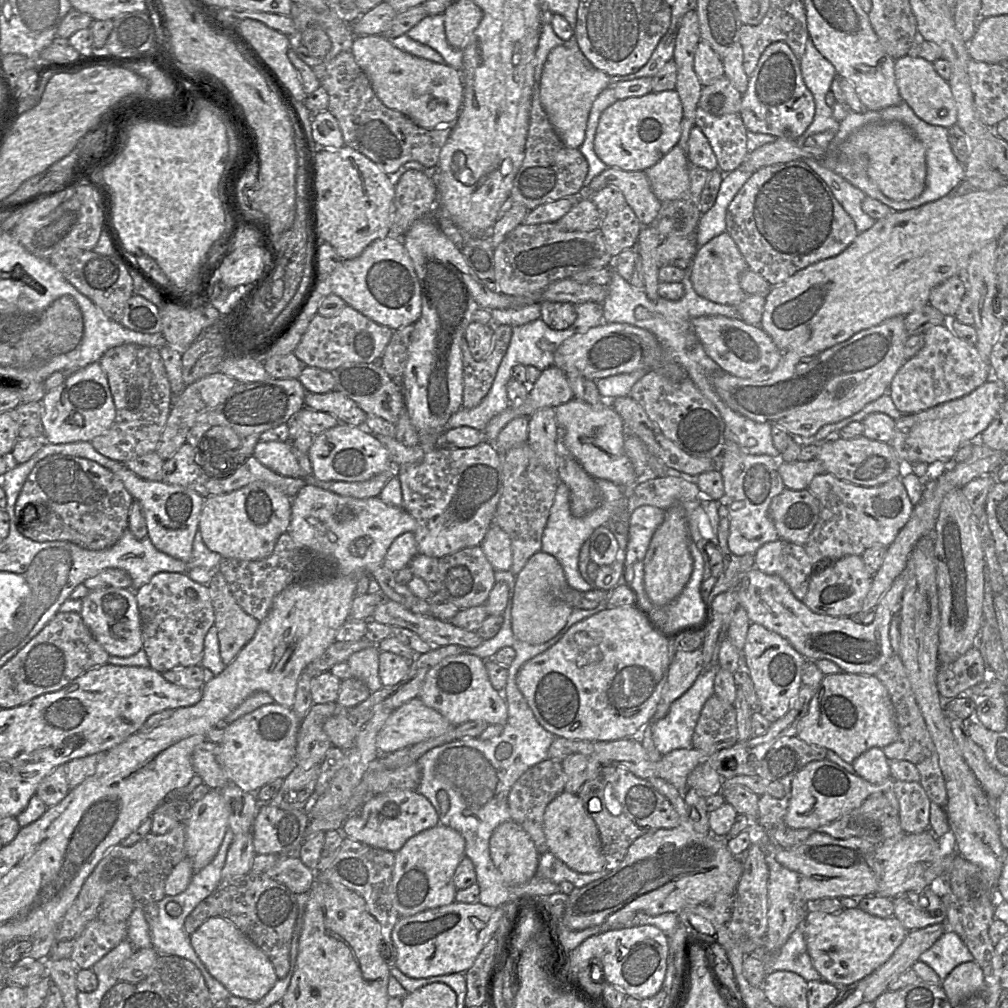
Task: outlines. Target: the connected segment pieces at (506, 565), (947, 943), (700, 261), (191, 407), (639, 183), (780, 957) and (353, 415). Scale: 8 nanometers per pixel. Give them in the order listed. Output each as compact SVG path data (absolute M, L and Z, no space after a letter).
M492 524L487 530L480 546L495 571L507 571L511 569L511 541L501 527Z
M947 931L920 955L919 960L930 966L942 982L956 966L972 962L974 957L956 933Z
M723 232L698 247L691 264L691 283L699 296L718 304L735 307L747 295L740 287L740 278L746 269L747 263L736 243L727 232Z
M215 372L186 386L179 396L173 396L171 392L171 409L155 452L164 461L170 459L186 442L187 435L198 418L223 403L229 393L239 384L245 383L223 373Z
M609 167L587 187L581 188L578 199L590 199L593 194L608 186L615 186L622 192L626 203L643 227L654 223L662 203L654 195L645 171L625 171Z
M802 925L790 935L777 954L767 954L764 946L756 949L752 954L755 954L764 963L766 976L769 972L782 970L793 972L807 982L824 981L814 968L808 954Z
M336 390L322 394L307 392L304 405L305 408L329 413L340 423L366 428L367 414L356 402Z

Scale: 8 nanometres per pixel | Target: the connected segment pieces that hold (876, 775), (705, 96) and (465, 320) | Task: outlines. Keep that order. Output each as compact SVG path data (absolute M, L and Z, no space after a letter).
M873 747L862 753L851 764L856 775L872 784L880 784L890 778L889 759L881 748Z
M725 76L702 88L699 107L714 116L739 114L742 94Z
M433 216L416 220L402 241L413 262L421 286L422 312L414 324L402 386L404 404L412 425L420 435L439 435L449 418L462 408L463 364L461 344L477 310L511 309L551 302L602 304L607 286L578 283L571 278L555 281L528 296L511 296L491 291L472 275L460 250L439 228Z

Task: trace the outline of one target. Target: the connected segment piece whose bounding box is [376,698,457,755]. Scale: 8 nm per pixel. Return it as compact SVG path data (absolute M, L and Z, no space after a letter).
M414 698L391 712L384 726L377 735L376 746L379 750L379 755L392 753L407 746L411 746L427 740L429 738L440 736L446 733L450 728L455 726L457 725L452 725L438 711L426 706L419 698Z

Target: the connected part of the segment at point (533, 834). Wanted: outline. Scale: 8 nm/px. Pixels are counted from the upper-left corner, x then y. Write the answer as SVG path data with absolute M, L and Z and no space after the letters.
M546 759L523 773L509 792L508 806L511 820L521 825L529 834L540 855L549 852L543 829L543 817L546 807L564 792L565 783L566 775L561 762Z

